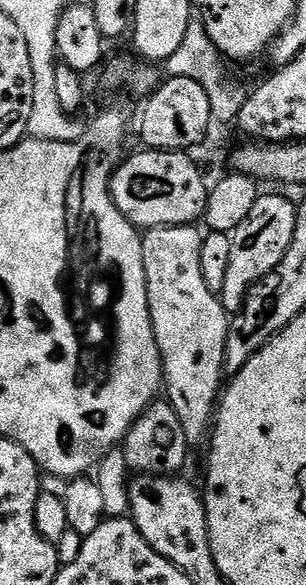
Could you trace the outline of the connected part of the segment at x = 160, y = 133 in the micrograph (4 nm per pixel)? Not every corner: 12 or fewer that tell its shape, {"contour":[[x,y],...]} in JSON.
{"contour":[[169,76],[140,119],[149,150],[187,151],[212,120],[206,91]]}

